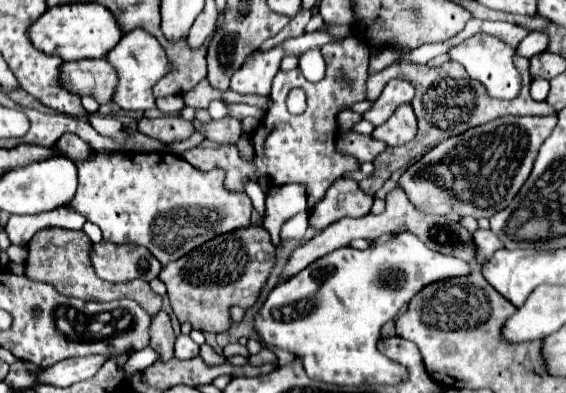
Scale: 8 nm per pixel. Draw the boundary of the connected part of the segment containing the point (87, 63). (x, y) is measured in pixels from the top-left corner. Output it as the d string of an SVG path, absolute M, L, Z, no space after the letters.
M105 58L99 60L77 60L77 62L65 62L61 68L61 80L69 76L69 70L83 70L91 72L95 78L95 88L91 92L83 92L93 96L99 104L109 104L113 98L113 90L117 88L117 70L105 62Z

